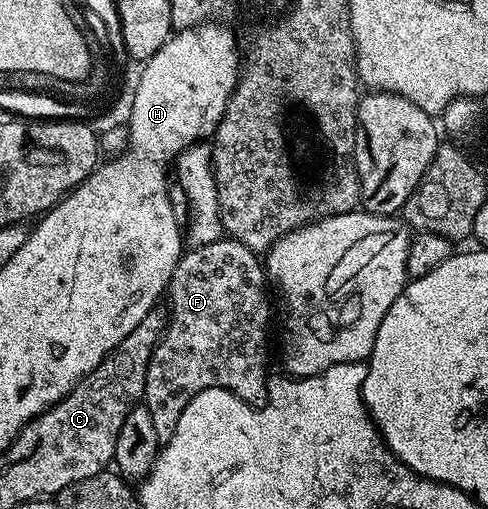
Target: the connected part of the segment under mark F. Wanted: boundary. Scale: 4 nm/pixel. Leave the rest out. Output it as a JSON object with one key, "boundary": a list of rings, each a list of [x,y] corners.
{"boundary":[[[222,237],[216,239],[211,245],[195,247],[186,250],[181,256],[181,260],[175,265],[175,273],[171,277],[167,288],[167,326],[164,335],[157,341],[157,348],[153,350],[153,355],[149,358],[147,365],[147,381],[145,382],[145,397],[143,405],[151,413],[151,422],[155,424],[155,433],[163,440],[169,440],[171,433],[175,433],[175,425],[179,421],[179,413],[187,409],[187,401],[195,397],[203,389],[227,389],[234,393],[240,393],[245,402],[252,407],[263,407],[269,402],[271,394],[271,374],[269,375],[269,295],[265,292],[267,288],[267,276],[262,260],[258,252],[251,250],[247,245],[240,243],[237,239]]]}

